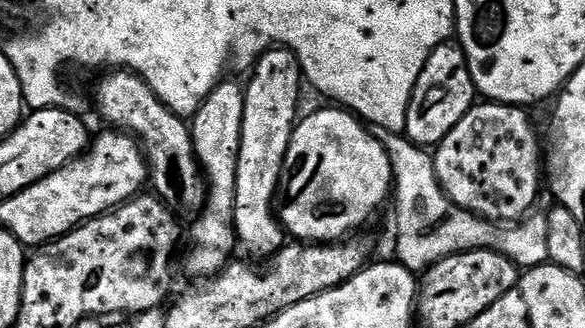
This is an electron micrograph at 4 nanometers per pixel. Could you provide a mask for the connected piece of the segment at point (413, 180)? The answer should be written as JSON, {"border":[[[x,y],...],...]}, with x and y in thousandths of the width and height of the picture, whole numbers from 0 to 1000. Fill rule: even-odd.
{"border":[[[651,384],[636,387],[634,405],[667,479],[674,619],[677,607],[675,787],[691,814],[703,826],[725,826],[764,780],[810,762],[858,768],[892,820],[923,814],[938,793],[932,704],[935,665],[928,652],[908,652],[875,689],[853,686],[803,652],[762,604],[747,552],[744,482],[726,451],[718,451],[696,415],[667,405]]]}

